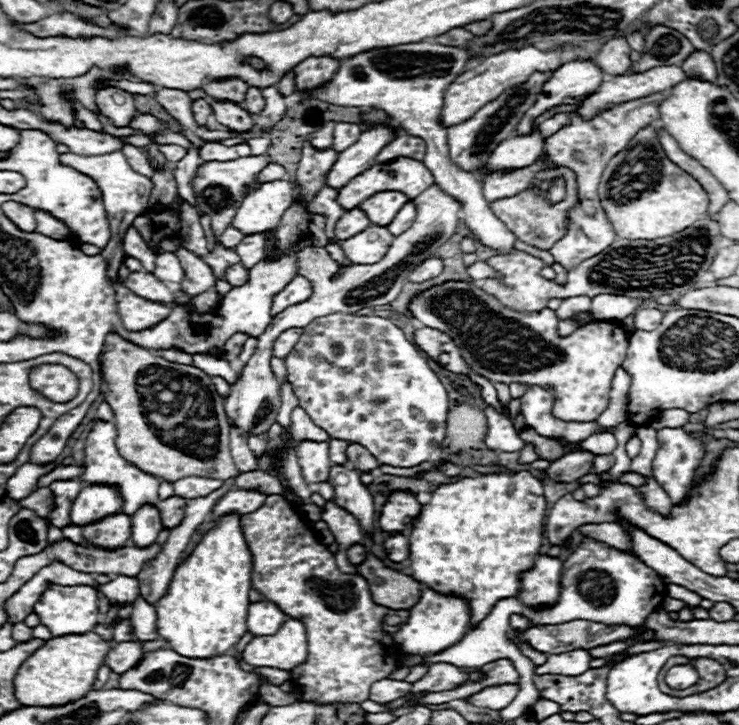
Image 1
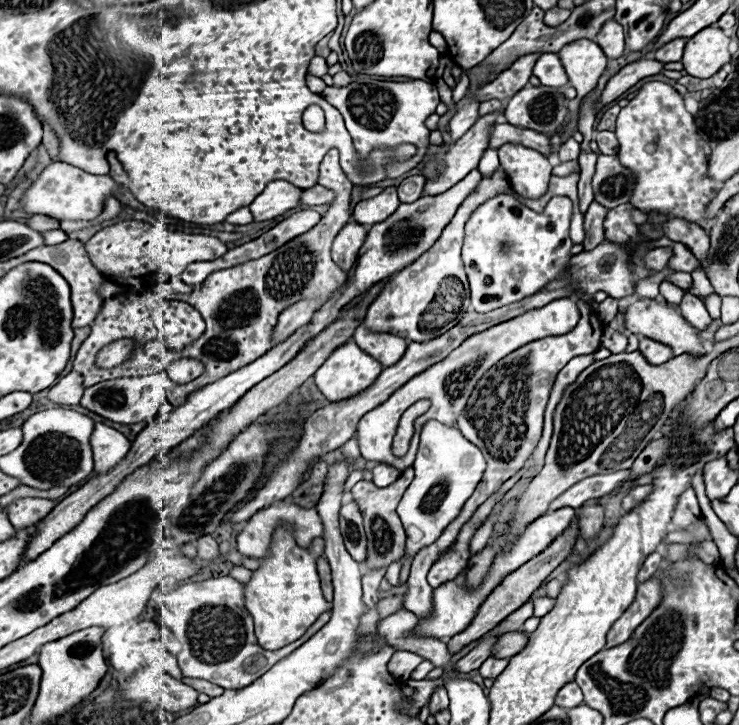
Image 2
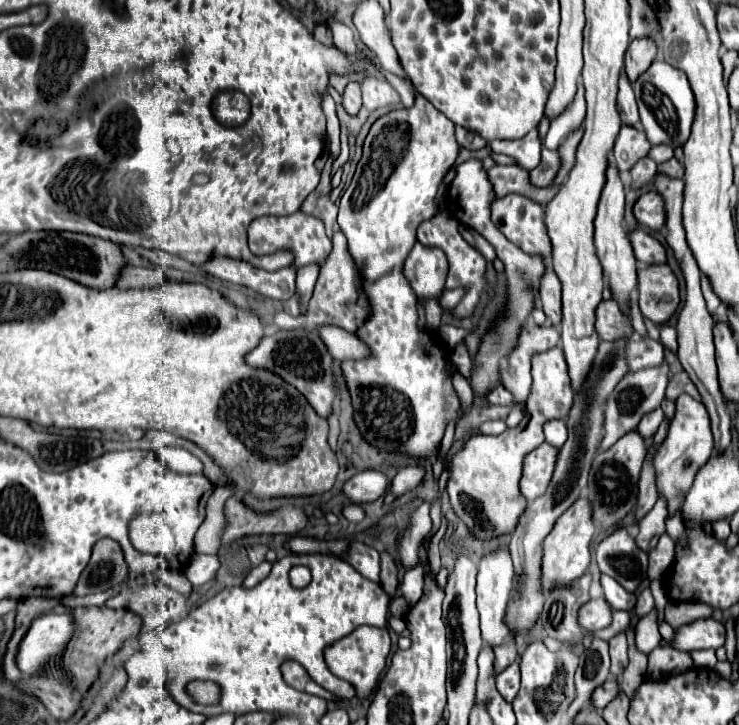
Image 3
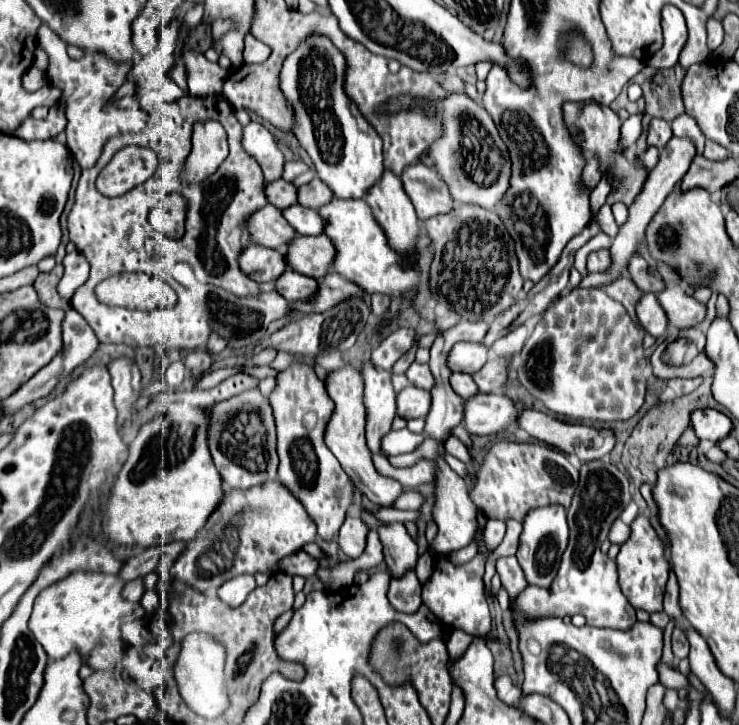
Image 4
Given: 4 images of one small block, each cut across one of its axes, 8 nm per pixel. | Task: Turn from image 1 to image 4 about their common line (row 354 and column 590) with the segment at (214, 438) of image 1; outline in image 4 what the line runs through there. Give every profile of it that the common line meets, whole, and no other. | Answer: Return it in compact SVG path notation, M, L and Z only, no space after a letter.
M564 102L562 104L562 118L564 124L576 142L576 146L582 150L582 156L598 156L600 162L600 174L606 176L606 172L612 174L612 184L610 184L610 194L606 202L612 206L616 202L624 202L630 206L636 196L642 192L642 186L646 182L648 170L642 164L628 164L628 156L620 152L620 118L616 112L612 112L608 106L596 104L596 102Z

